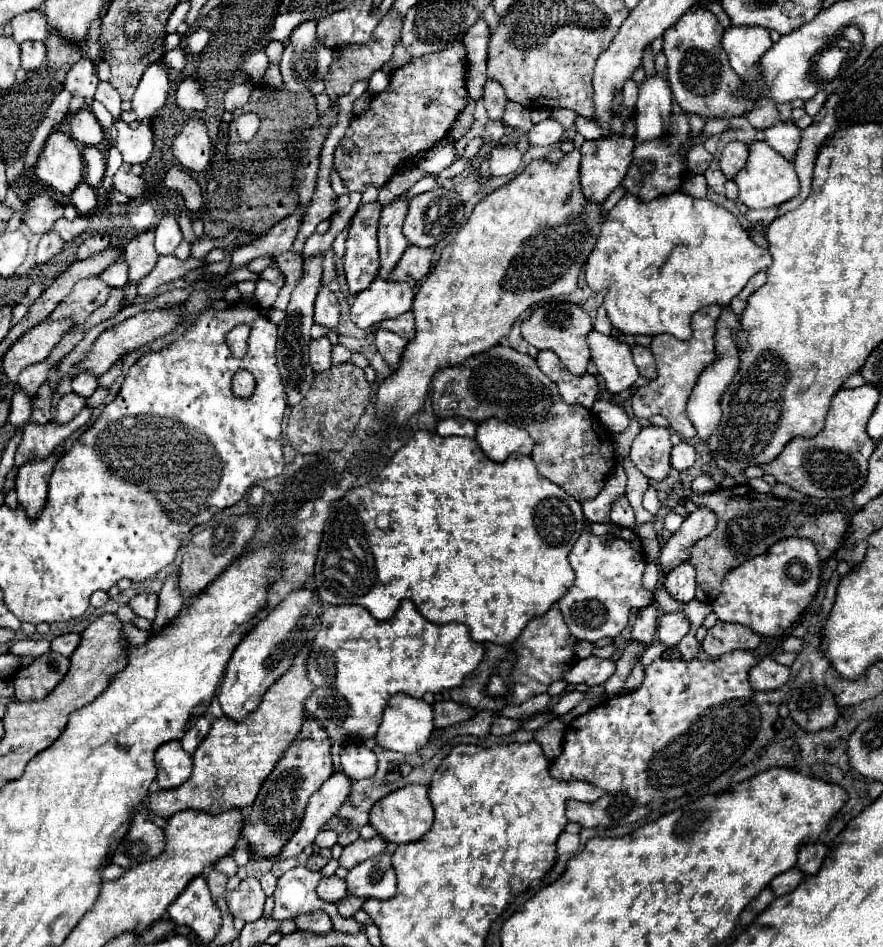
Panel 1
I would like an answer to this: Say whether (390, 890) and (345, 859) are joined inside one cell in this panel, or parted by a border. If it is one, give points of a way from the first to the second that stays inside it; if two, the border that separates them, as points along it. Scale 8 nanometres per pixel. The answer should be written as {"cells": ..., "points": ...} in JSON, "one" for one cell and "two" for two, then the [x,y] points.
{"cells":"two","points":[[349,871],[354,866],[368,860],[368,858],[376,857],[378,854],[383,853],[383,851],[390,850]]}

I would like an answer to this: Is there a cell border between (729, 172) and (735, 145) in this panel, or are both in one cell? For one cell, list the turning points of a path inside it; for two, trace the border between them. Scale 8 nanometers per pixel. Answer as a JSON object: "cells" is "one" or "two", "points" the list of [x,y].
{"cells":"one","points":[[727,153]]}

